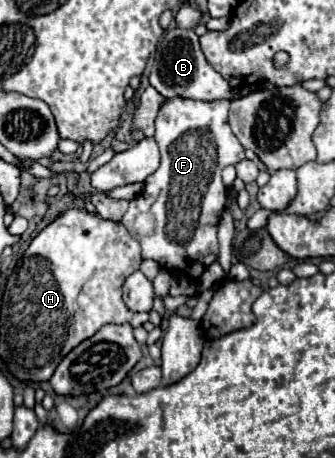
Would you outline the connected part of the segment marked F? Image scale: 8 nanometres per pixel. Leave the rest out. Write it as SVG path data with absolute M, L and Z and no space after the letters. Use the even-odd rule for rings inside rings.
M168 99L162 105L154 133L162 163L146 179L144 191L130 201L130 209L120 221L140 243L142 259L152 259L162 269L186 275L192 281L198 281L202 271L214 263L218 255L216 229L226 207L222 169L244 159L244 147L228 123L228 107L228 99ZM140 213L152 213L156 219L152 235L136 233L134 219Z

